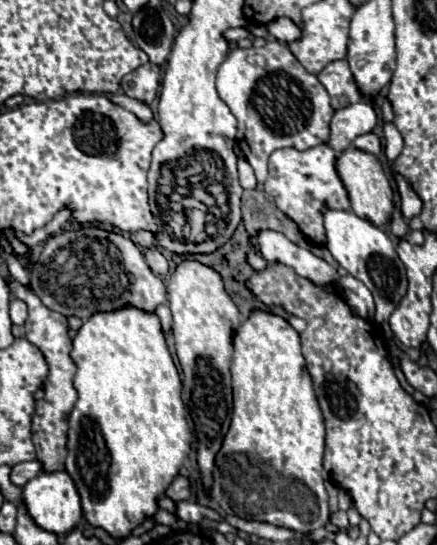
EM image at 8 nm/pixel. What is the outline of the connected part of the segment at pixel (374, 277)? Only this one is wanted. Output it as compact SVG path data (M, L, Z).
M328 210L324 216L324 226L326 226L326 248L332 252L332 256L338 260L342 268L348 270L354 278L362 280L366 288L372 292L374 302L376 302L376 322L384 330L386 336L392 336L388 328L388 318L392 310L400 304L408 290L408 278L406 278L406 268L402 260L396 254L396 248L392 240L374 224L368 220L358 218L350 210Z

